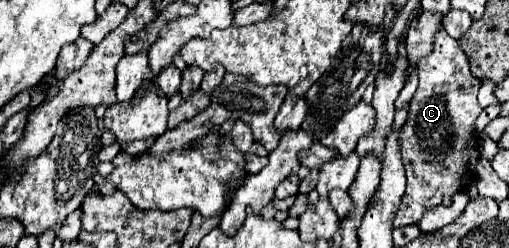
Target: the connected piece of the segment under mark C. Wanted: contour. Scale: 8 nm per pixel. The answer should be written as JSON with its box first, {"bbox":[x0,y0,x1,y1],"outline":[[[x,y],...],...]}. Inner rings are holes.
{"bbox":[394,30,482,228],"outline":[[[440,30],[434,40],[434,52],[418,62],[418,90],[410,100],[408,120],[400,130],[400,152],[406,166],[406,192],[394,216],[394,228],[418,224],[426,210],[466,190],[476,176],[480,158],[478,134],[474,122],[482,112],[476,102],[480,80],[470,72],[468,58],[460,44]]]}

